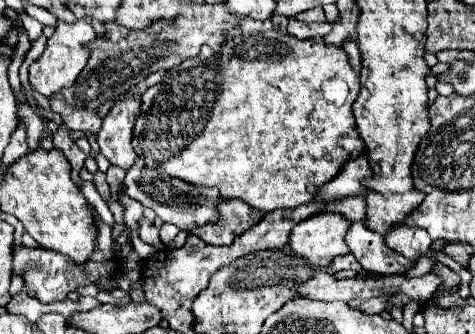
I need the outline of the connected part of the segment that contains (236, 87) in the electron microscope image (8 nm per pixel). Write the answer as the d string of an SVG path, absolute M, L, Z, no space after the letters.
M275 30L243 34L243 38L225 42L223 50L219 54L211 52L205 46L197 58L185 60L179 66L167 70L159 84L147 88L147 92L141 98L141 114L137 116L137 122L133 128L133 148L135 148L137 156L145 160L147 168L159 168L165 174L181 178L193 186L213 186L219 190L223 200L239 198L261 212L273 212L277 208L295 208L299 204L307 204L313 198L307 190L309 184L313 184L317 188L323 186L341 170L343 162L347 162L349 158L357 158L361 154L361 150L365 148L365 144L359 138L359 132L355 128L353 110L351 110L351 106L359 94L357 82L359 82L359 76L349 66L349 60L347 60L347 54L343 52L343 48L327 46L327 44L315 42L315 40L297 40L289 34L283 36Z

